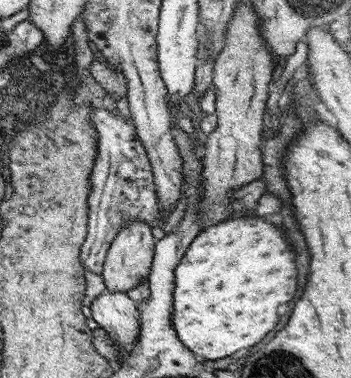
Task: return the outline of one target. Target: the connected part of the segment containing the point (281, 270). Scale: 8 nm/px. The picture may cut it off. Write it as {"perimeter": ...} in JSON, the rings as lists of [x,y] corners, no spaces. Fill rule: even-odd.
{"perimeter":[[[241,217],[236,219],[227,219],[219,222],[213,226],[202,229],[201,233],[191,242],[189,248],[184,253],[182,260],[175,266],[175,293],[173,293],[173,317],[171,317],[171,327],[175,329],[179,341],[194,353],[200,360],[215,361],[216,359],[223,359],[225,357],[233,356],[235,353],[245,353],[252,351],[251,347],[261,342],[261,339],[275,327],[277,323],[277,307],[283,303],[289,303],[295,297],[297,291],[297,267],[293,263],[295,255],[289,249],[287,239],[279,233],[279,229],[271,223],[265,223],[261,217]]]}

